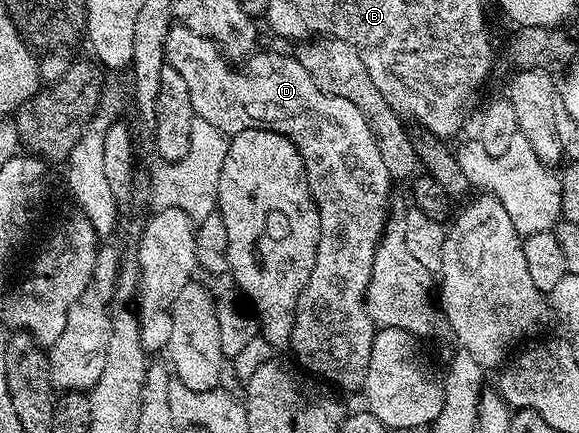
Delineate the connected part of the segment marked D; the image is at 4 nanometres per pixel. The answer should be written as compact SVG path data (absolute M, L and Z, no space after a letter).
M178 23L172 24L163 44L166 64L173 66L181 79L185 79L185 87L189 87L189 99L196 117L205 119L205 123L213 123L213 127L224 135L234 135L242 129L268 129L285 135L293 147L297 147L309 191L321 219L321 239L317 243L317 259L313 263L309 283L299 292L299 300L295 303L289 349L295 352L296 359L304 365L302 368L308 374L324 377L343 389L359 391L367 378L369 355L377 332L377 326L367 310L367 287L373 271L373 255L389 220L387 204L391 201L393 180L385 169L373 131L357 106L349 103L349 99L325 92L294 56L258 53L250 58L252 61L248 63L247 70L238 73L227 66L228 58L219 46Z

